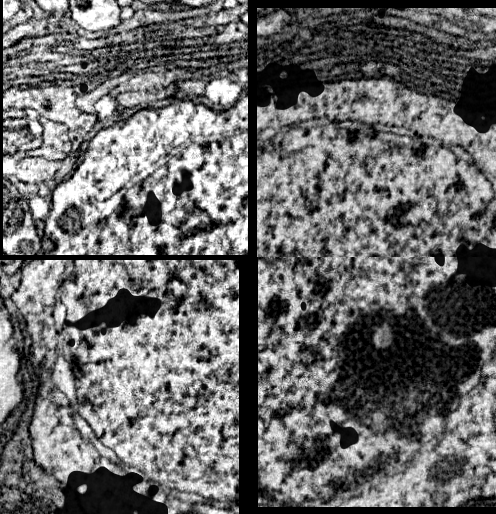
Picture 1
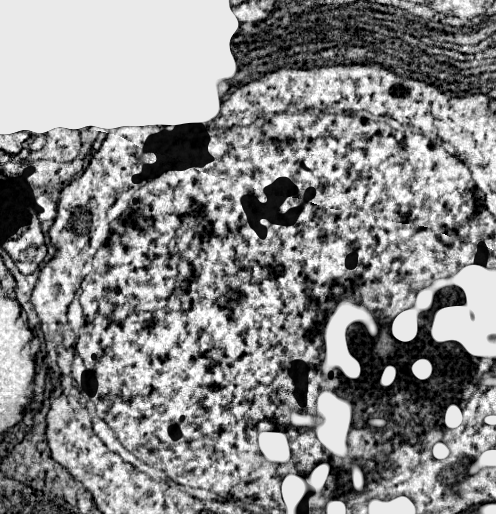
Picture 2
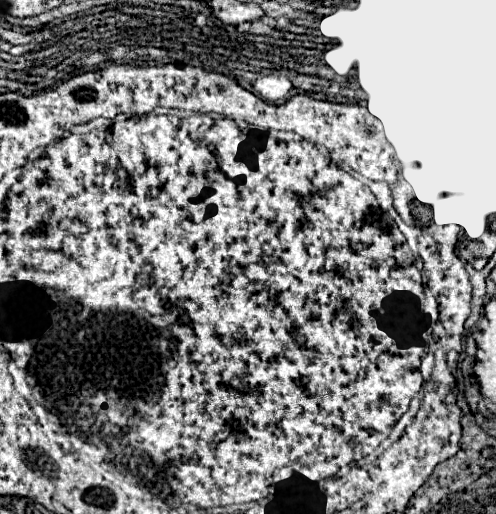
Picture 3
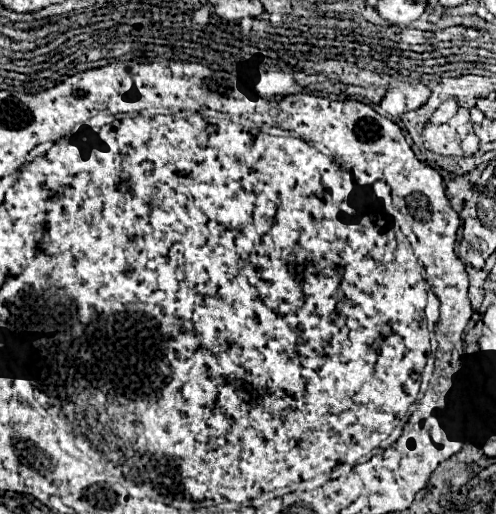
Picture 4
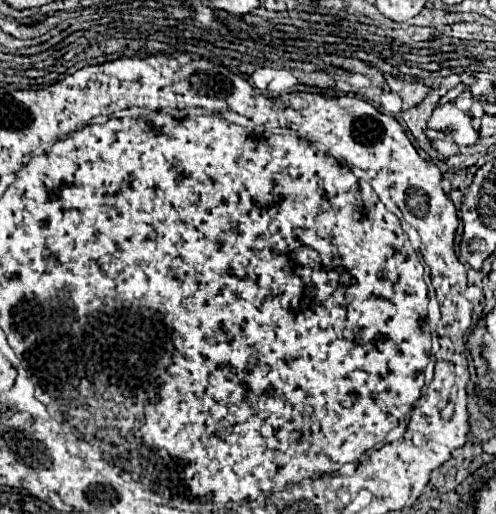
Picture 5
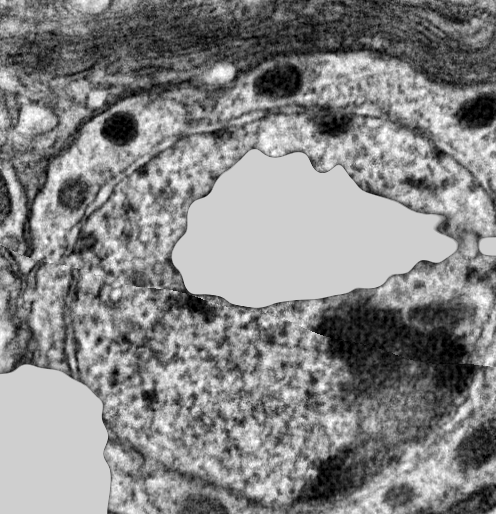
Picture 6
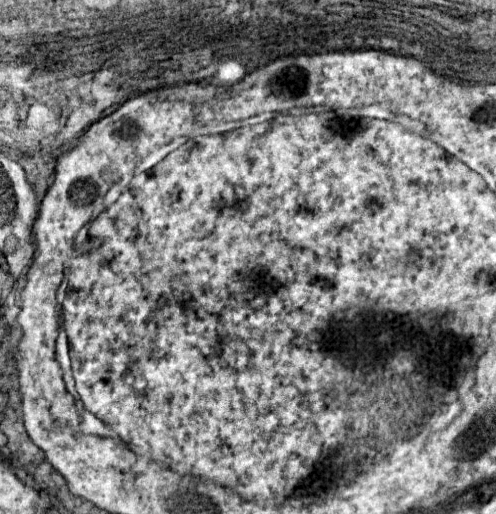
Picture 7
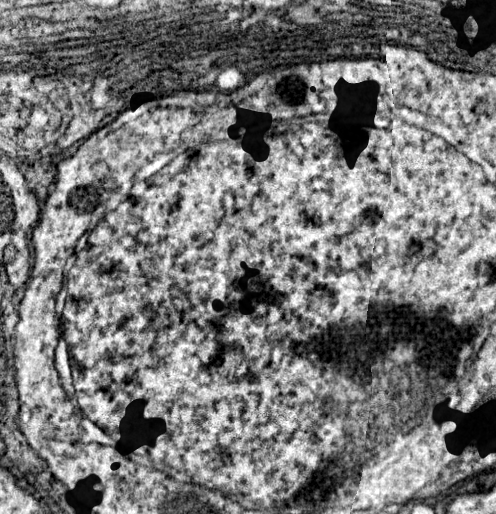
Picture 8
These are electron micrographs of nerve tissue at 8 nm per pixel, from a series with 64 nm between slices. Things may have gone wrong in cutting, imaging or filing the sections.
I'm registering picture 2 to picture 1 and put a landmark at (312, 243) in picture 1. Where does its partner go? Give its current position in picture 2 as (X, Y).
(312, 238)

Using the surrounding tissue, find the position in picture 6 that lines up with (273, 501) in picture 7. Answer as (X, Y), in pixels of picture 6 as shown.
(281, 503)

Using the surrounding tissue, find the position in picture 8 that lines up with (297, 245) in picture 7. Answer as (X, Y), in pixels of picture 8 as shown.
(297, 254)

